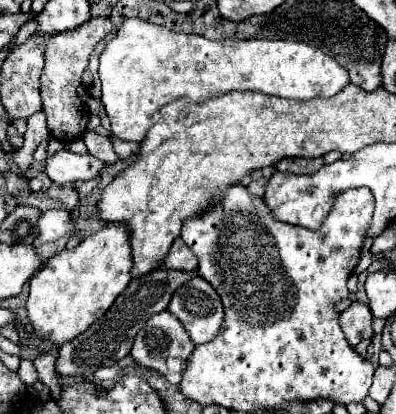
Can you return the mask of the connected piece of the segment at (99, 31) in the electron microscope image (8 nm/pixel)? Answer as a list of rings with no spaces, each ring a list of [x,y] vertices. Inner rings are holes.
[[[93,17],[89,23],[81,25],[79,29],[67,31],[63,35],[53,35],[47,39],[45,47],[45,67],[41,75],[41,97],[43,97],[43,111],[47,115],[47,127],[55,139],[69,145],[71,141],[79,139],[89,121],[89,109],[77,95],[77,87],[81,83],[81,75],[87,67],[89,55],[93,47],[113,29],[109,17]]]

